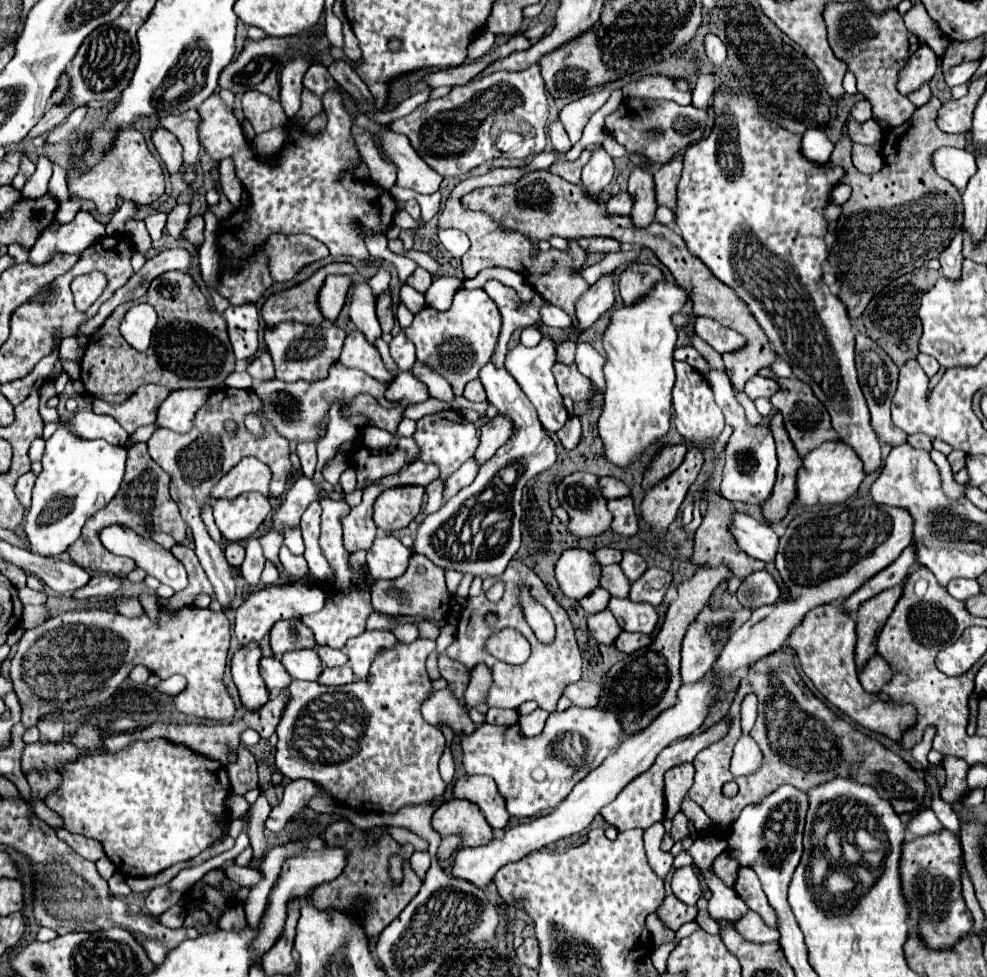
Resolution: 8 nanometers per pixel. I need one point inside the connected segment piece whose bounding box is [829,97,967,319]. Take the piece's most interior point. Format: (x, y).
(896, 220)

